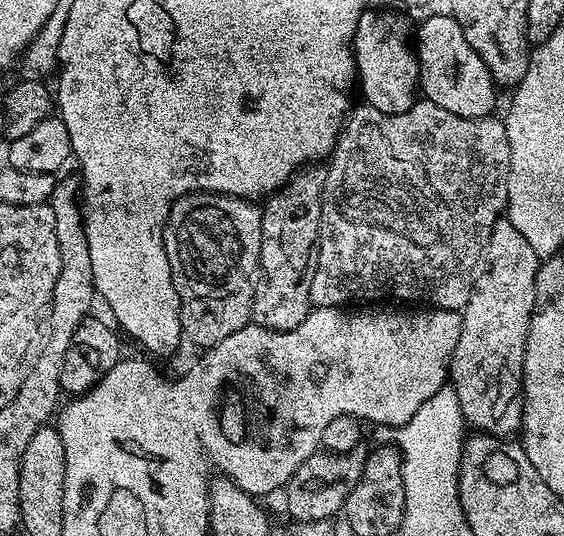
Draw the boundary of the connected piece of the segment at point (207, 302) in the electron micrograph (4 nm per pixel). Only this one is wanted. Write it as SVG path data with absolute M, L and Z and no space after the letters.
M188 193L187 196L179 198L171 206L171 213L167 216L167 223L163 227L163 250L171 264L171 278L175 284L175 290L179 296L179 323L181 333L195 345L210 347L221 343L221 339L229 339L233 331L241 331L251 321L251 308L255 298L255 285L259 282L259 260L261 259L261 223L263 214L260 206L254 200L245 197L230 197L227 193Z

